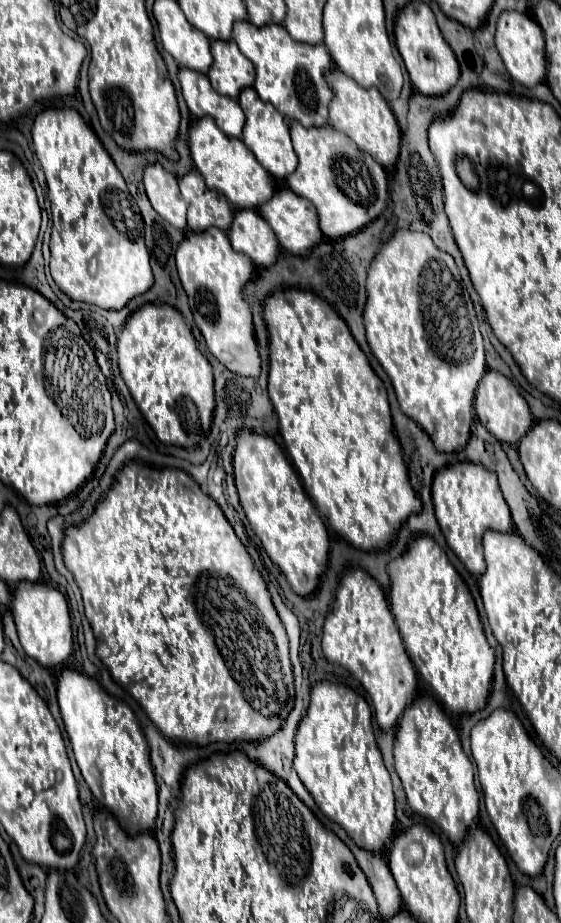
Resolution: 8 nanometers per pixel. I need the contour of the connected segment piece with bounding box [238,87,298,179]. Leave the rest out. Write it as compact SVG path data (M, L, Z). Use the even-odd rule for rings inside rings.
M246 87L240 91L238 103L246 115L246 125L244 125L244 133L242 133L242 141L246 143L246 147L254 153L254 157L258 159L258 163L276 179L284 179L286 175L290 175L290 171L294 171L294 167L298 167L298 157L294 155L294 147L290 143L290 133L288 133L288 125L284 121L284 117L270 105L260 101L258 93L254 91L254 87Z

